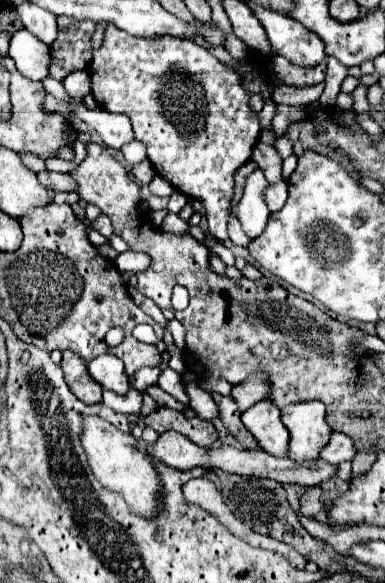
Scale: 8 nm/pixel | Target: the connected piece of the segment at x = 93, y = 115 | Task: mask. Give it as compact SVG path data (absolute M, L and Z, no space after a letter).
M72 107L72 113L80 117L86 125L90 125L94 131L98 131L106 147L120 149L124 143L134 139L132 125L126 115L116 115L116 113L104 111L102 107L96 107L96 109Z

